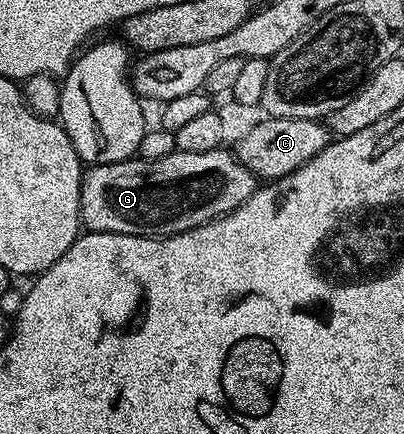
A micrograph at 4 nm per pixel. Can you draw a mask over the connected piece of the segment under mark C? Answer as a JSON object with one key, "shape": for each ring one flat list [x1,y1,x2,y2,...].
{"shape":[[265,117,262,118,262,120,262,123,255,124,254,127,238,141,237,147,235,146,237,160,261,181,282,179,291,173,295,173,295,169,307,165,307,161,311,161,311,157,323,153,323,149,331,142,331,132,328,126,320,119,296,119,295,117,279,117,275,119]]}

